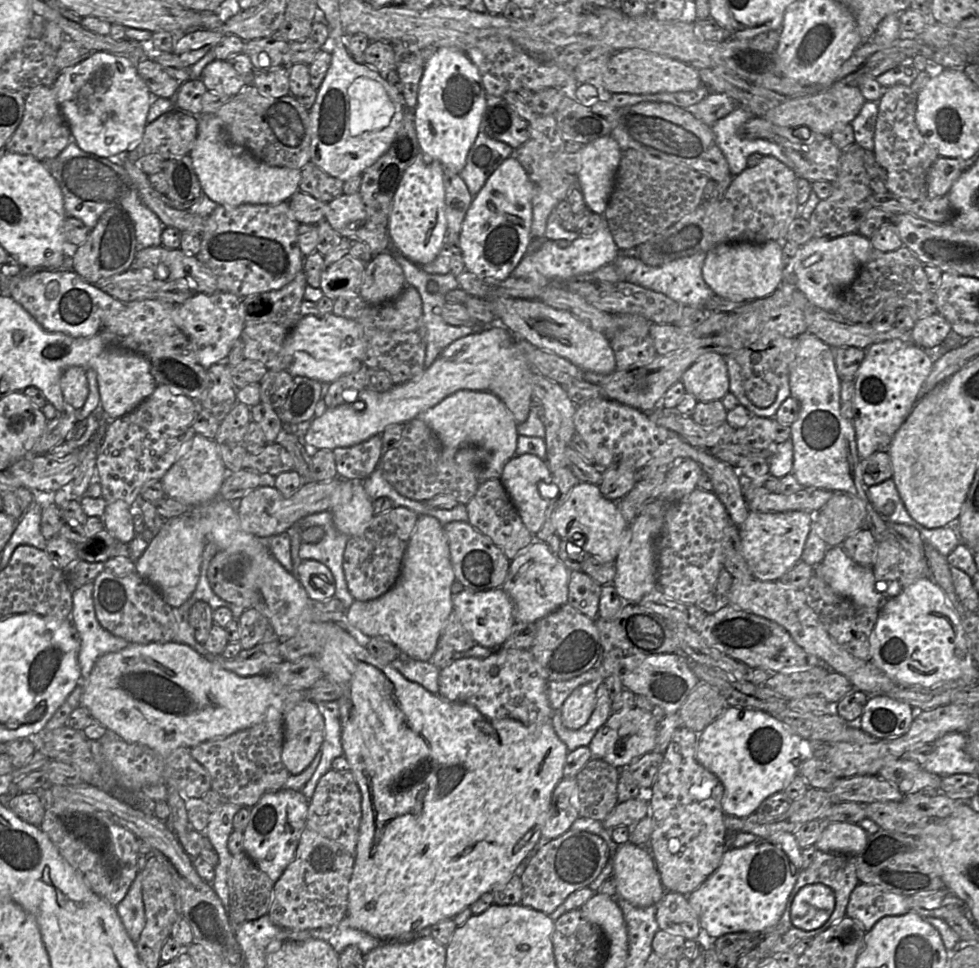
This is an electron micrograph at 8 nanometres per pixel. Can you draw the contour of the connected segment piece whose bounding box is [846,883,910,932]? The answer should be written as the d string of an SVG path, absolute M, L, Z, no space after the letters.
M859 883L850 895L846 916L857 921L868 932L883 917L910 912L908 897L879 886Z

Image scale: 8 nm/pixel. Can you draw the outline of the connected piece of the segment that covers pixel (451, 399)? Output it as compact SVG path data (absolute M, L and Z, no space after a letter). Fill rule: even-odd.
M458 390L421 412L417 418L438 436L444 459L452 459L460 448L467 445L474 445L485 451L486 461L478 469L478 479L481 482L499 479L506 463L516 455L518 424L507 406L488 391Z

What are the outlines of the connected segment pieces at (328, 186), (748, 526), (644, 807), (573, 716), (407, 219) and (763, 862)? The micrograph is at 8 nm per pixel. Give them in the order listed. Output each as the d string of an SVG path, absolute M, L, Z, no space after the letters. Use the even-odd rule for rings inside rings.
M312 161L301 169L299 191L320 201L328 203L339 197L343 194L343 186L344 181L327 174Z
M749 511L738 531L741 550L753 577L761 581L778 581L801 561L803 548L811 527L812 514L808 512Z
M651 789L643 791L639 797L618 802L613 811L601 822L607 830L621 825L632 828L649 814Z
M601 680L593 681L576 688L559 709L562 724L571 730L583 727L596 706L596 691Z
M421 151L405 170L392 201L388 220L391 247L410 261L425 265L439 254L447 230L443 166Z
M789 832L758 839L741 848L726 849L718 868L688 895L688 901L698 915L700 927L705 935L712 941L728 933L761 934L772 929L779 922L802 870L801 850L793 833Z

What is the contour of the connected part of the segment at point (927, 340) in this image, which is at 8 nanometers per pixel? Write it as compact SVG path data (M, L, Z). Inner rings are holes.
M938 312L915 321L910 330L911 341L933 353L952 330L950 323Z

